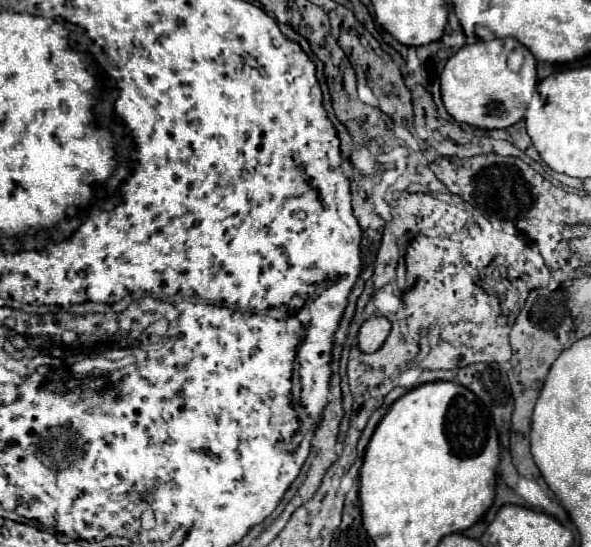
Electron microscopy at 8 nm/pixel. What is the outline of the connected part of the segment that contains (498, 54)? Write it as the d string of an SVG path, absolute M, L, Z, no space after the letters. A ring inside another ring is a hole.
M505 37L505 39L493 39L493 41L477 41L473 45L463 45L445 65L443 73L440 75L441 97L447 113L459 121L467 123L479 129L507 129L525 115L525 107L531 101L533 93L537 87L537 71L535 71L535 57L531 55L529 49L525 49L517 39ZM497 103L499 107L503 105L501 115L497 119L489 119L489 107Z

